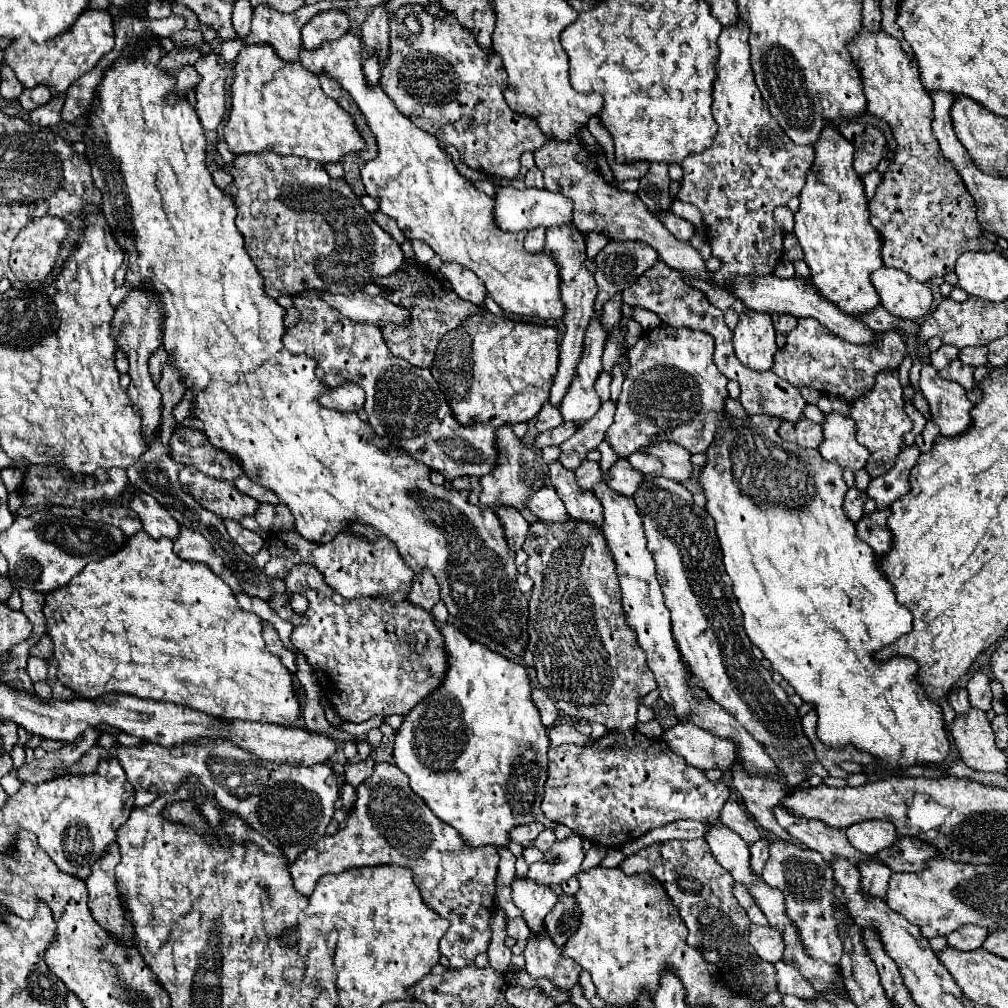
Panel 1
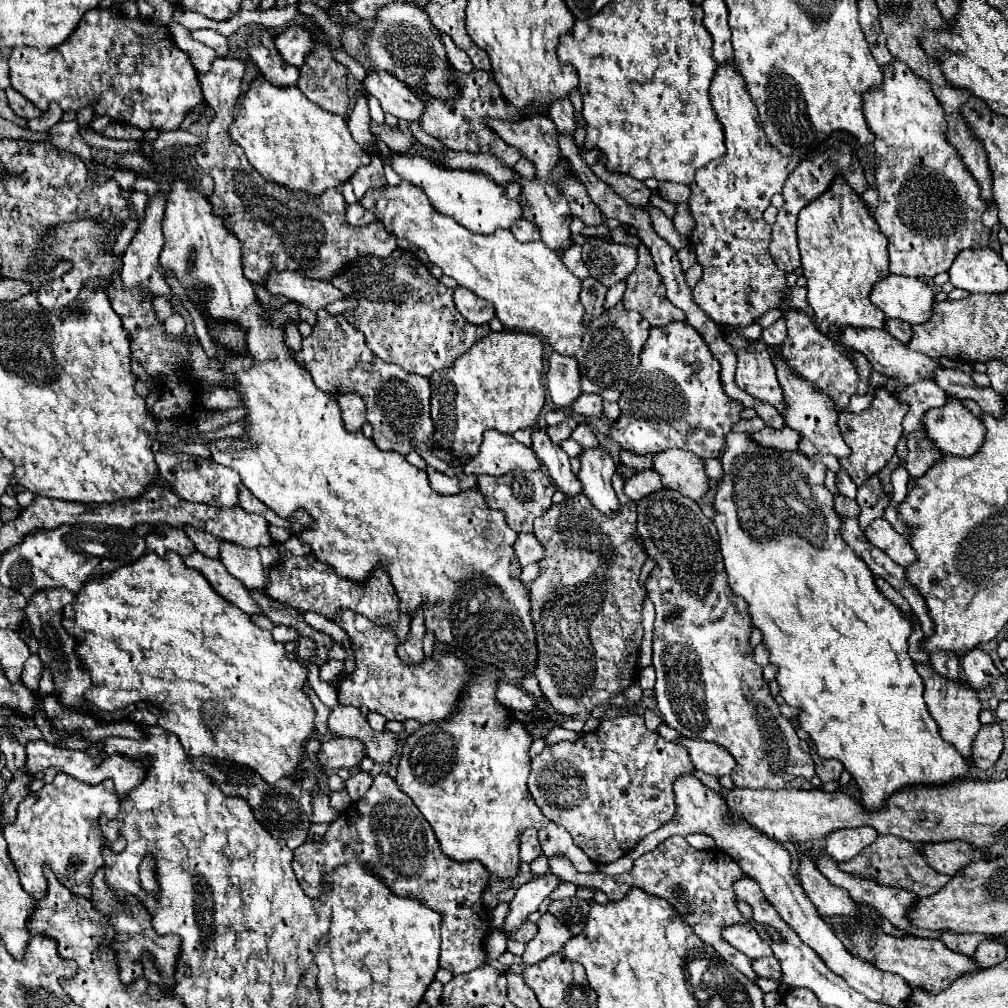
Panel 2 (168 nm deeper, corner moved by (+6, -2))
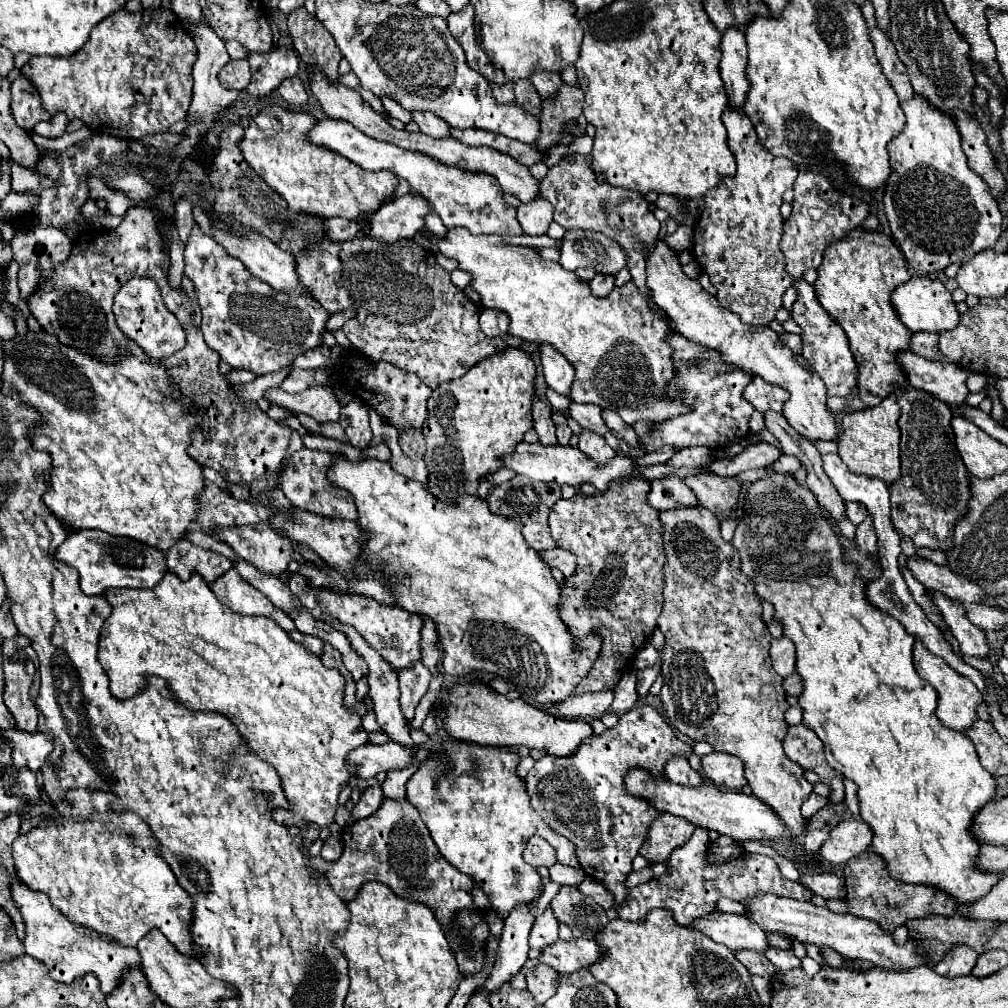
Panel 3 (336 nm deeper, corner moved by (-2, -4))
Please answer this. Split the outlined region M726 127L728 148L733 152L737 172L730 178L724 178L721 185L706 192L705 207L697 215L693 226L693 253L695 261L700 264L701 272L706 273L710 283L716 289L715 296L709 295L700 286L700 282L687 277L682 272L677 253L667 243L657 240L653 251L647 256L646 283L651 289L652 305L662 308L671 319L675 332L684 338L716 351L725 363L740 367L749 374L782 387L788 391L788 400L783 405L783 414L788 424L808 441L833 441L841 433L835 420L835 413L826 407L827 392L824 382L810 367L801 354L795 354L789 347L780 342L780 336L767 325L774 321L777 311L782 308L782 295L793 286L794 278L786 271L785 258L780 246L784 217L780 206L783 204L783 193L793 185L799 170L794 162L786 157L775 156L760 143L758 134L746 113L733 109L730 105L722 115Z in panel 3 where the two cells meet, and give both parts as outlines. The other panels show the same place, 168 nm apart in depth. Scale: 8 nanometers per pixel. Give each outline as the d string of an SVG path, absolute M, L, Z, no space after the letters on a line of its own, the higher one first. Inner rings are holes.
M730 105L722 115L726 127L728 148L733 152L737 172L730 178L724 178L721 185L706 192L705 207L697 215L693 226L693 253L700 264L701 272L706 273L710 283L716 289L715 297L724 309L736 313L741 321L749 326L767 326L774 321L777 311L782 308L782 295L793 286L794 278L786 271L785 258L780 246L784 217L780 206L783 193L793 185L799 170L794 162L786 157L775 156L760 143L758 134L746 113L733 109Z
M657 240L647 256L646 283L651 289L652 305L662 308L671 319L675 332L684 338L716 351L725 363L740 367L749 374L788 391L783 414L788 424L808 441L833 441L841 433L835 413L826 407L824 382L801 354L795 354L780 342L780 336L768 326L749 326L739 316L722 307L715 296L709 295L700 282L682 272L677 253L667 243Z

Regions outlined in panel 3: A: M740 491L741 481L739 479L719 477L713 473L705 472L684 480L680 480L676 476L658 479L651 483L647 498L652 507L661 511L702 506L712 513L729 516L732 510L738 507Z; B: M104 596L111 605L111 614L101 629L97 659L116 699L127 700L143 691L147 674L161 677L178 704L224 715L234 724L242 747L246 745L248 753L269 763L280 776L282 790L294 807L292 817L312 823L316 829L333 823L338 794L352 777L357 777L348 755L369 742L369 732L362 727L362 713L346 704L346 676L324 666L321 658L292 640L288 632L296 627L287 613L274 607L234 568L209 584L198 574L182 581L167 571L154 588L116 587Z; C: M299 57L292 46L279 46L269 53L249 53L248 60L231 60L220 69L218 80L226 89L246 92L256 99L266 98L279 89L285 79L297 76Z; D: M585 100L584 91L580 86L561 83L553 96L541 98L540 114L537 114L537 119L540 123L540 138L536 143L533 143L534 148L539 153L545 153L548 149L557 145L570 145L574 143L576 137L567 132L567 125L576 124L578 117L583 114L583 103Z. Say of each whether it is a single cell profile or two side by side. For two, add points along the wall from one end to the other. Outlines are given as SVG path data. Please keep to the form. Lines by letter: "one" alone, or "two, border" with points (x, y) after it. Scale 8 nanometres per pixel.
A: two, border (684, 480), (683, 482), (695, 495), (699, 505)
B: two, border (209, 584), (209, 589), (225, 606), (241, 614), (268, 616), (287, 632)
C: two, border (247, 60), (250, 79), (245, 86), (245, 91)
D: one

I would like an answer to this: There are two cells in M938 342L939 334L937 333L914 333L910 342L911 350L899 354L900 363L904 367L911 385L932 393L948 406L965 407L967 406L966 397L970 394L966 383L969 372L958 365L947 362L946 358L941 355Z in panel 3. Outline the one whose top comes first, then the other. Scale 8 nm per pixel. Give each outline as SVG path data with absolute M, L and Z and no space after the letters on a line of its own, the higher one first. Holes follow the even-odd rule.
M914 333L910 342L911 351L919 357L926 358L929 361L947 362L946 358L941 355L938 342L939 334L937 333Z
M911 350L899 354L899 358L911 385L932 393L948 406L967 406L966 397L970 391L966 380L969 372L962 367L949 362L929 361Z

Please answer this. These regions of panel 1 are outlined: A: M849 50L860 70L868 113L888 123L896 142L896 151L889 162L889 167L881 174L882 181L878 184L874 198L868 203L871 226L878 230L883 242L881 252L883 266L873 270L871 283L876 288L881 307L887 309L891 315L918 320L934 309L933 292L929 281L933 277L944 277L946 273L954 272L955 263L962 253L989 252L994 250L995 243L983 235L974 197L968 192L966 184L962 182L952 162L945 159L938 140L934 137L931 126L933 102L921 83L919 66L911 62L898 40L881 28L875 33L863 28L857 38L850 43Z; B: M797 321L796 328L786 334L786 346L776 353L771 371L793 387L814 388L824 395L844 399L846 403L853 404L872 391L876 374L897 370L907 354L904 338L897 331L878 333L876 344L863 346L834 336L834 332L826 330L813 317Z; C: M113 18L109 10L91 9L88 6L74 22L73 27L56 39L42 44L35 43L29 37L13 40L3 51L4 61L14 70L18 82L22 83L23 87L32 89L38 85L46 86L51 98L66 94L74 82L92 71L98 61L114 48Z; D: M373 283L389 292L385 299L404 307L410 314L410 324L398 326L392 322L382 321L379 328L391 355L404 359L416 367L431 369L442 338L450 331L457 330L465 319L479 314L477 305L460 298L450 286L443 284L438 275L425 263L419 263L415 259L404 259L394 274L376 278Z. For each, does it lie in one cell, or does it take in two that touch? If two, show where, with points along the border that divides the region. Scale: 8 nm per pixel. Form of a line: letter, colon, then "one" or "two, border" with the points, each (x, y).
A: two, border (883, 266), (902, 270), (913, 278), (928, 283)
B: one
C: one
D: one

